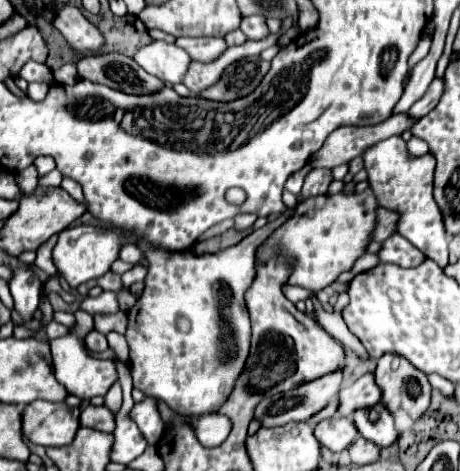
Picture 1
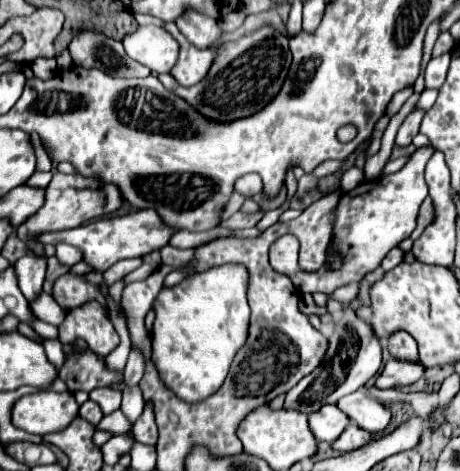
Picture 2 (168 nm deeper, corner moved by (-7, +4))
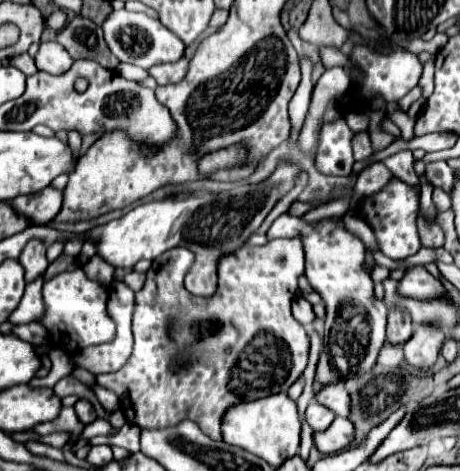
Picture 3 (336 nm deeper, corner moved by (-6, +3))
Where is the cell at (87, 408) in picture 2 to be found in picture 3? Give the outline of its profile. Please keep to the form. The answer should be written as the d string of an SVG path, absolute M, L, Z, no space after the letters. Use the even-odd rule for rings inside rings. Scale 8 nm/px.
M79 399L75 403L75 411L77 411L77 417L81 419L81 423L85 423L85 425L89 425L89 423L93 423L97 419L97 413L95 413L93 405L87 399Z

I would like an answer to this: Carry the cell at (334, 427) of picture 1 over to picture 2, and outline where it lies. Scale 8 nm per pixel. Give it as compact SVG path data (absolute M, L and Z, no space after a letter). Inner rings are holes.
M334 404L322 406L320 410L312 412L308 418L308 426L314 438L324 442L336 440L336 436L340 436L340 432L344 432L348 424L350 424L350 418L344 416L344 412L340 412Z

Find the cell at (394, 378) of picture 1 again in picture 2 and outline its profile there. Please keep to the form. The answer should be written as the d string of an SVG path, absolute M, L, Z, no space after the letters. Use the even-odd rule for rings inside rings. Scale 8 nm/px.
M394 332L388 338L388 352L398 360L418 360L416 340L408 332Z

